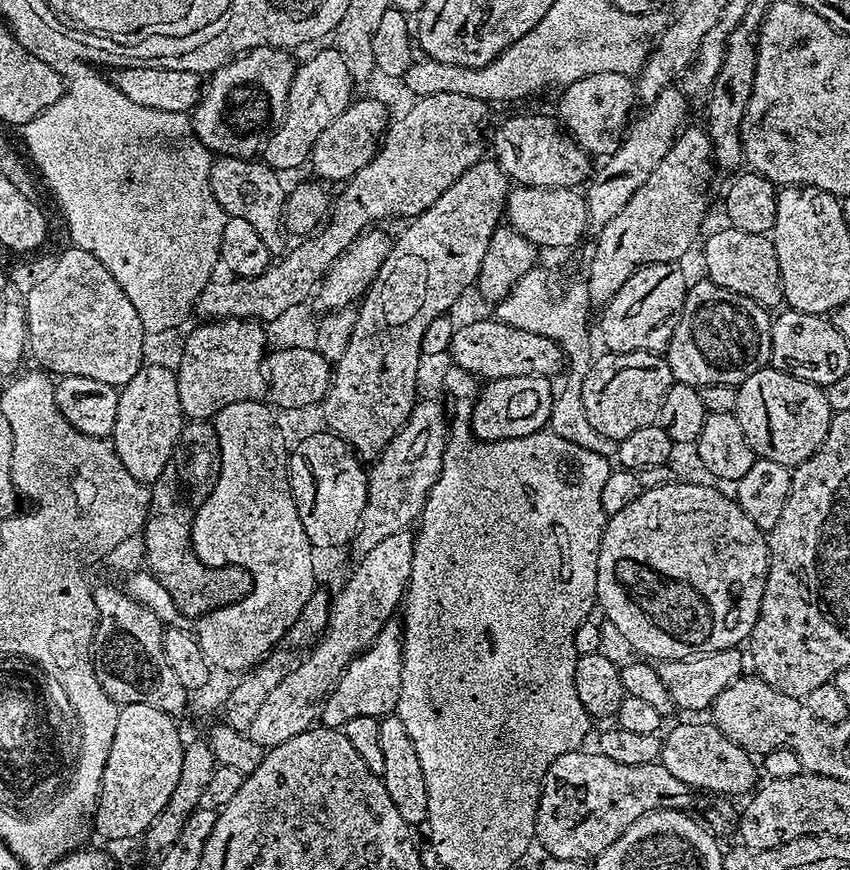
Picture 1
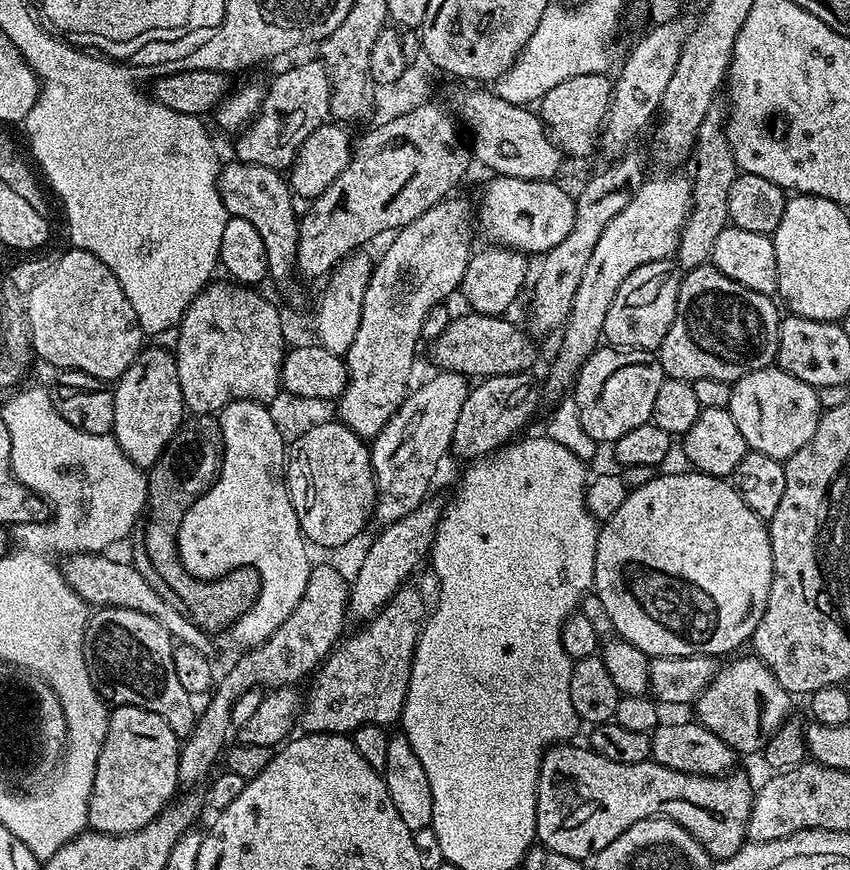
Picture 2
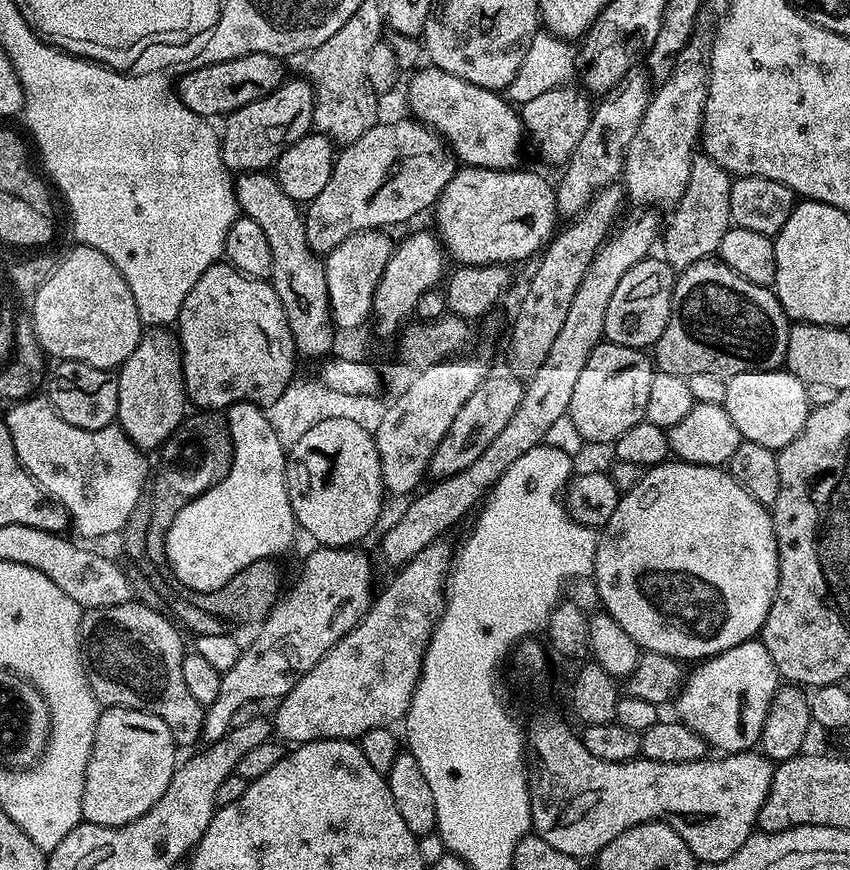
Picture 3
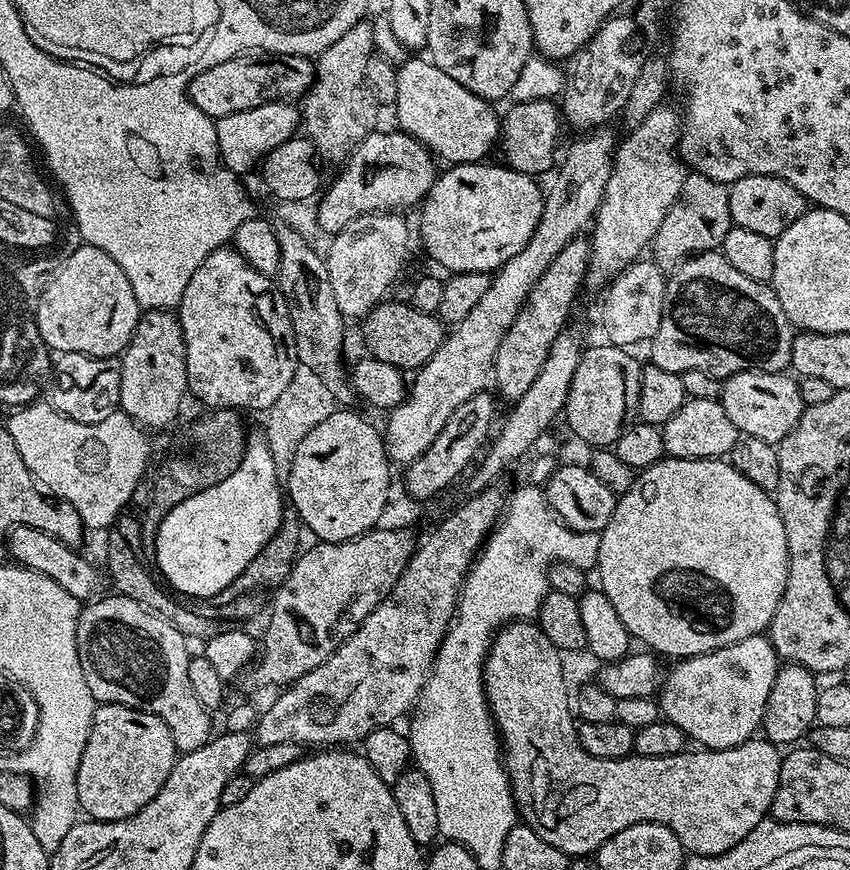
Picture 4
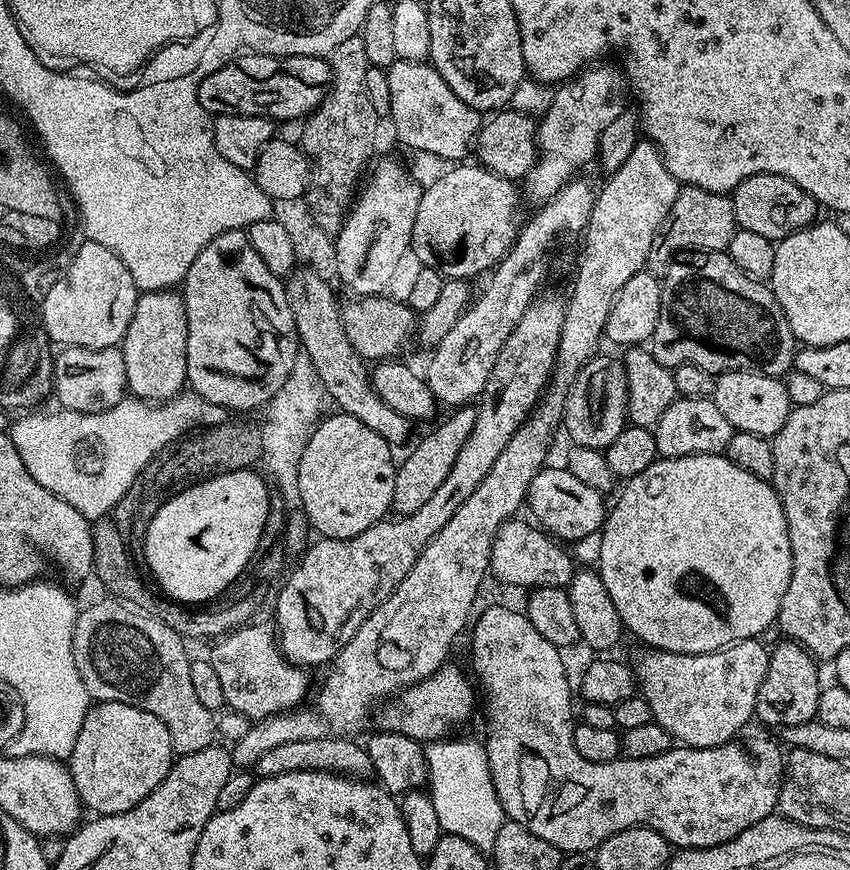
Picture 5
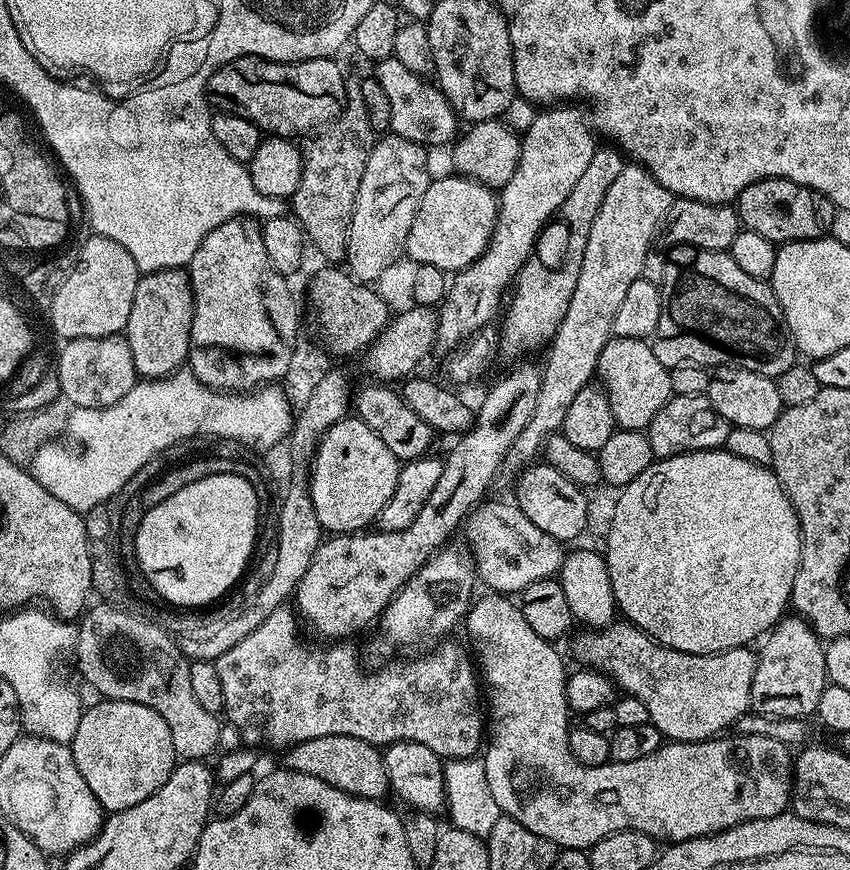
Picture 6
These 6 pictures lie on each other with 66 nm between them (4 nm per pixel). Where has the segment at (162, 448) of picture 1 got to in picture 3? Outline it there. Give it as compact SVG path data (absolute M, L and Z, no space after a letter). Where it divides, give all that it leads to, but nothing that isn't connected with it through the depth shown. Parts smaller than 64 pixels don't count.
M148 330L141 335L134 354L120 365L118 382L118 427L141 450L159 449L186 419L184 404L184 354L177 333L172 330Z

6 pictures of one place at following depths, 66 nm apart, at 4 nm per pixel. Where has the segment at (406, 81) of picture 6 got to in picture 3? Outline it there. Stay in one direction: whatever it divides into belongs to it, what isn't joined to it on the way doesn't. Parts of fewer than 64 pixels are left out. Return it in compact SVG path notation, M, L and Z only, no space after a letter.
M435 66L421 67L413 76L408 84L409 113L437 132L461 165L509 170L519 165L520 147L526 144L524 124L519 111L501 93L474 86Z

